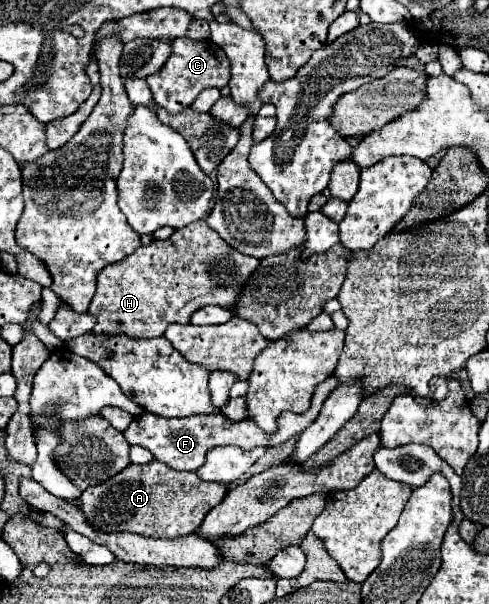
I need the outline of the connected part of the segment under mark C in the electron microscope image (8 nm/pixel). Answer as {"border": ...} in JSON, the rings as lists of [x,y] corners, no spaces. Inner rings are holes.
{"border":[[[176,38],[172,42],[172,54],[168,62],[162,66],[162,70],[146,78],[154,94],[154,102],[160,108],[168,110],[170,114],[182,112],[206,88],[228,86],[228,80],[230,80],[230,60],[226,58],[224,50],[218,48],[212,40],[190,40],[190,38]]]}

